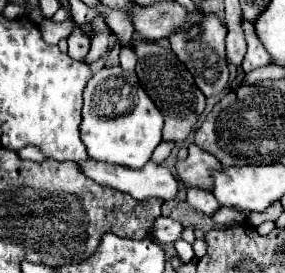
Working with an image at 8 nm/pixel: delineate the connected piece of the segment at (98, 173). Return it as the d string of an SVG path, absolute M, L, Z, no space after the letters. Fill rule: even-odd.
M89 158L87 162L79 162L79 166L83 168L85 176L95 180L97 184L131 194L135 200L159 198L163 202L169 202L177 196L179 182L171 174L171 170L161 164L147 162L139 170L131 170Z

